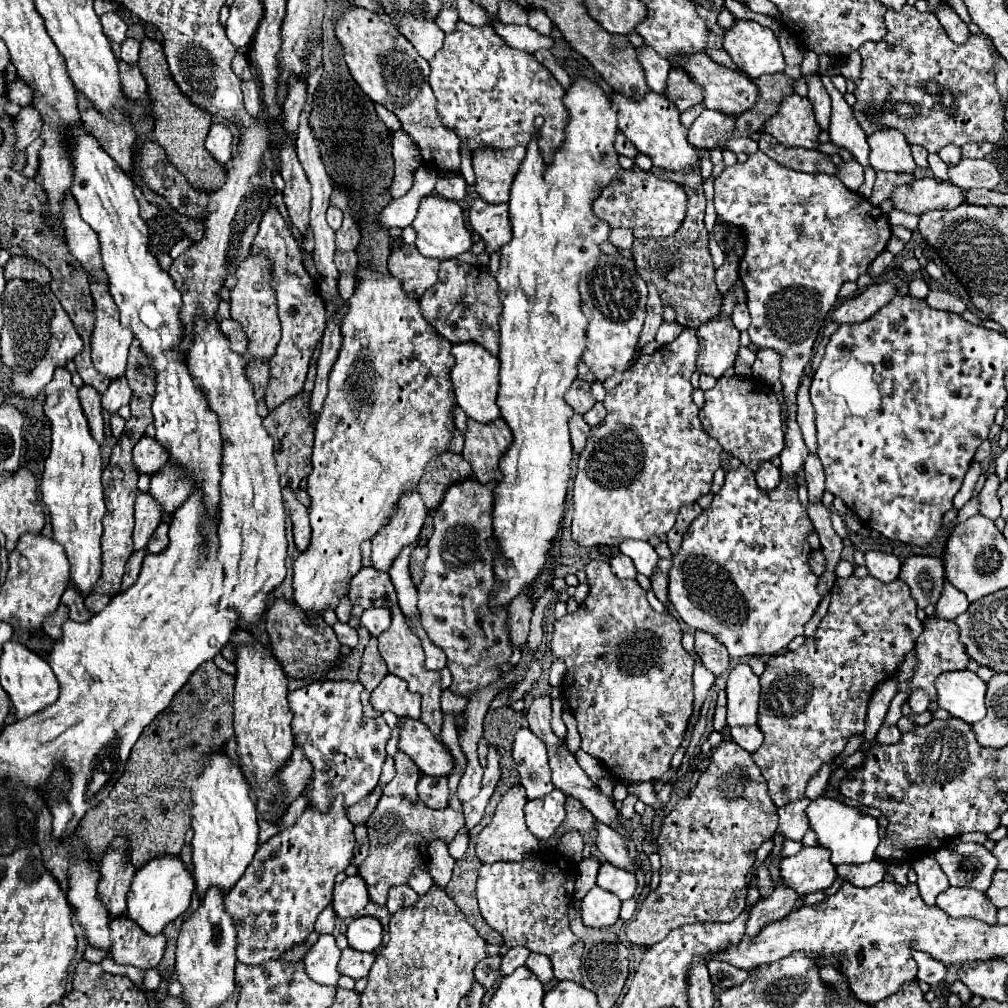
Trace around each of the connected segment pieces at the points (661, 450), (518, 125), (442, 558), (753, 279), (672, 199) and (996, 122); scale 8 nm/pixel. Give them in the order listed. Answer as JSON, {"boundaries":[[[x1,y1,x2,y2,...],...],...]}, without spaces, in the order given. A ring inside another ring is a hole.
{"boundaries":[[[684,329,678,339,660,347,652,355,644,355,636,349,624,373,612,373,610,379,600,381,606,389,604,407,608,415,590,431,586,447,578,457,572,517,572,539,578,545,618,547,624,539,648,541,650,535,668,533,674,527,680,505,696,503,700,495,710,491,712,475,720,467,722,447,702,429,699,408,690,397,690,375,696,369,696,357,696,329]],[[464,21,456,23,456,29,446,35,442,51,434,55,434,59,428,61,430,65,430,87,436,97,436,111,442,119,442,125,452,129,456,135,460,135,462,147,466,147,470,153,480,149,510,149,516,145,528,145,532,137,538,137,538,147,544,157,544,163,552,163,554,151,558,151,564,143,564,127,570,119,562,97,564,89,562,85,552,77,552,73,540,65,534,55,508,47,502,37,496,35,492,25,468,25],[542,115,544,125,538,129,534,125,534,119]],[[476,479,458,481,448,487,442,503,434,509,434,533,428,539,428,559,424,565,424,579,418,585,418,609,422,613,422,625,436,647,440,647,448,657,448,669,452,673,450,691,468,697,472,691,490,685,500,677,496,665,508,663,512,657,512,647,508,639,508,611,490,611,488,599,494,589,494,553,498,553,498,543,492,535,492,501,496,483,478,483]],[[762,151,750,155,746,163,722,171,714,181,714,207,726,223,740,227,746,243,738,273,752,317,750,341,760,349,774,349,782,357,786,447,780,455,780,471,782,479,796,487,794,475,808,455,796,423,796,389,812,359,818,331,838,301,840,287,866,273,868,265,886,249,892,235,890,223,880,207,846,189,838,177,788,169],[796,307,808,307,816,313,796,315]],[[634,165,632,169,622,171,622,175,618,175,618,179,600,193,592,203,592,211,610,227,632,229,636,237,668,237,684,221,686,201,686,193,678,183,656,177,652,171,642,171]],[[904,5,900,13,886,11,884,21,888,43,860,47,862,75,856,81,854,115,864,133,888,129,878,117,892,111,892,101,902,101,912,107,912,115,906,119,910,145,922,145,936,153,948,143,958,147,978,141,996,143,1004,133,1004,111,994,83,990,37,970,35,964,45,952,43,936,15,918,13,912,5]]]}

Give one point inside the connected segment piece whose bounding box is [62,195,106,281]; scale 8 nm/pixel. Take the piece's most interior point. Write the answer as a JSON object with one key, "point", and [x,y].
{"point":[83,243]}

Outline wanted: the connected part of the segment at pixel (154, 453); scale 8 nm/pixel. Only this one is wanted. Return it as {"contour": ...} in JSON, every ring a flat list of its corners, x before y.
{"contour":[[142,437,132,451,132,459,134,459,134,467,140,475,142,473,156,475,166,465,168,455,166,455,166,449,162,449,162,445,156,439]]}

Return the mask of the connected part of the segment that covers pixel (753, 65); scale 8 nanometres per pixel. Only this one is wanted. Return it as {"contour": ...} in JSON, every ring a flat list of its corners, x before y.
{"contour":[[734,21,724,33,722,47,738,65,738,69,752,77,780,73,786,67,774,31,756,21]]}

